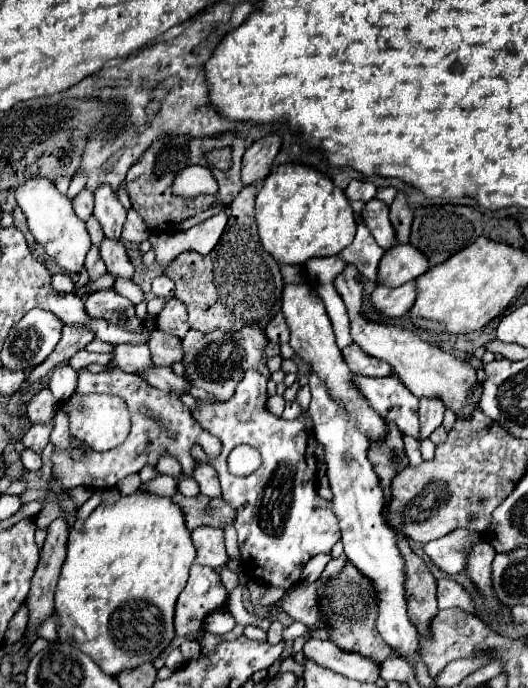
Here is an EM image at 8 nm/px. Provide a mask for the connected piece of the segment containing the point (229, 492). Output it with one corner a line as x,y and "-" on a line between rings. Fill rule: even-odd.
250,369
244,373
242,381
236,387
236,393
224,401
224,403
214,403
208,405
204,401
200,403
200,409
194,413
194,419
212,435
216,435
222,441
222,453
210,461
210,465
218,471
222,479
222,499
230,503
230,507
236,511
236,521
234,527
238,531
238,547
240,547
240,561
246,573
256,579
264,581
268,587
282,587
290,589
300,581
300,573
304,565
318,553
326,553
332,549
332,545
340,539
340,527
336,523
336,517
332,515
332,503
318,497
316,493
316,459
314,459
314,449
316,449
316,439
306,427
306,417
302,413
300,419
296,421
284,421
282,417
272,415
266,409
266,383
264,375
258,373
256,369
-
236,445
250,445
260,451
262,465
246,477
236,477
228,473
226,469
226,457

